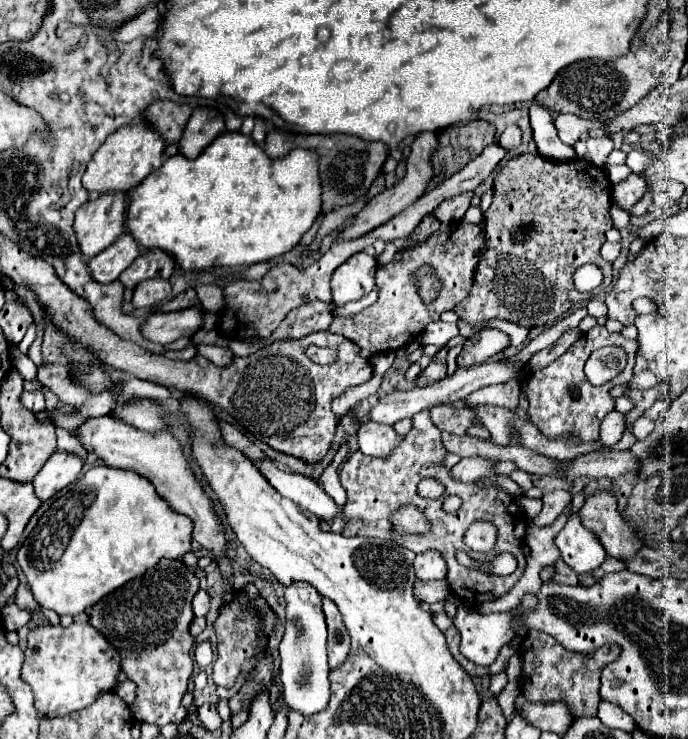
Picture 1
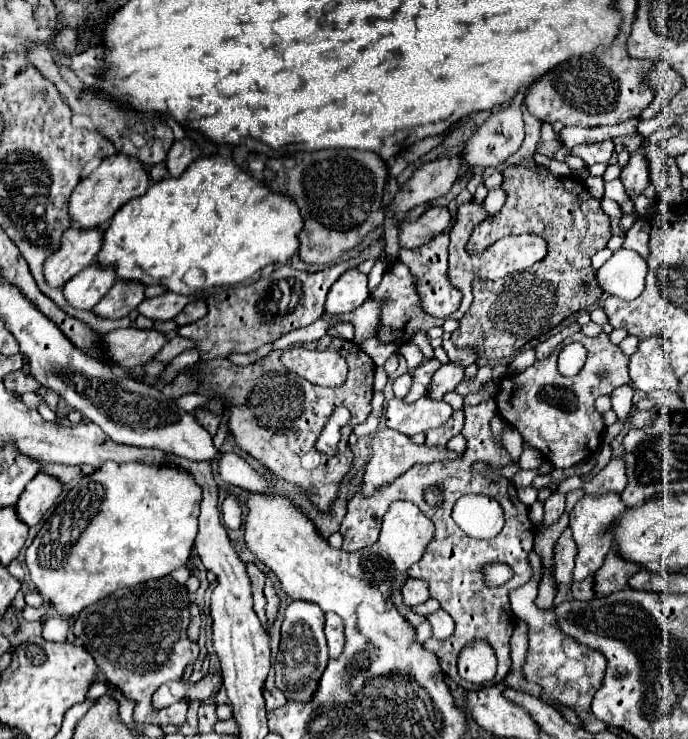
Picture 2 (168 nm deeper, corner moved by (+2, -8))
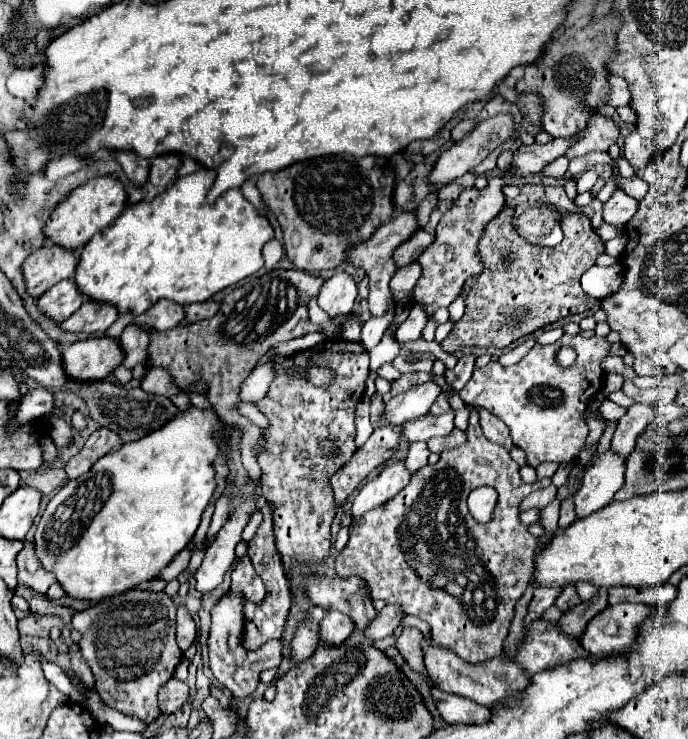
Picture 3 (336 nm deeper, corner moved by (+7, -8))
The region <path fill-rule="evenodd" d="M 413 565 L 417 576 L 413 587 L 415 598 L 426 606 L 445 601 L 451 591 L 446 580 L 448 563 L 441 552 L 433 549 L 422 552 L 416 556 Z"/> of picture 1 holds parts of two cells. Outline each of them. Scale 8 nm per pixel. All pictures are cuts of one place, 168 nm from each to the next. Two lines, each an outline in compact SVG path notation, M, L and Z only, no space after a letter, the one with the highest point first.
M433 549L418 554L413 565L417 579L420 580L446 579L448 573L448 563L444 556Z
M417 579L413 587L415 598L421 600L423 605L429 606L439 601L445 601L451 594L446 579L420 580Z

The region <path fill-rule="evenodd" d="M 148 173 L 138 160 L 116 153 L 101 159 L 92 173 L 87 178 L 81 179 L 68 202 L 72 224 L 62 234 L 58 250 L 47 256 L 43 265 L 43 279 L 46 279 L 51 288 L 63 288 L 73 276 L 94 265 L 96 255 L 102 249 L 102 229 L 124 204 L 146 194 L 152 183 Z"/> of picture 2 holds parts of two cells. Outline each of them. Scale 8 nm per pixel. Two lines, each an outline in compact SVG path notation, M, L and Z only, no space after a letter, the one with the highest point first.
M116 153L101 159L92 173L82 178L72 191L68 202L71 223L86 230L103 229L124 204L146 194L152 183L148 173L138 160L127 155Z
M71 224L70 228L62 234L58 250L46 257L43 265L43 279L46 279L46 283L51 288L61 289L73 276L76 276L88 266L93 266L96 262L96 255L102 249L102 236L102 228L86 230Z

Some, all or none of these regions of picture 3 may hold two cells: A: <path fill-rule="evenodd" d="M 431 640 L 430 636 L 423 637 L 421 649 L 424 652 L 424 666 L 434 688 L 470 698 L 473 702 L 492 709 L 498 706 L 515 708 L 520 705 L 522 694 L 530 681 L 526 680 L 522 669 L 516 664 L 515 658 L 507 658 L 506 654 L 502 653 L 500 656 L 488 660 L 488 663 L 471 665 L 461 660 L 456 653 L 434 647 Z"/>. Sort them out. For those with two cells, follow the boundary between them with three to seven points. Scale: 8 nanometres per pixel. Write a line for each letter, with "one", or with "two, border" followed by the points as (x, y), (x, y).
A: one

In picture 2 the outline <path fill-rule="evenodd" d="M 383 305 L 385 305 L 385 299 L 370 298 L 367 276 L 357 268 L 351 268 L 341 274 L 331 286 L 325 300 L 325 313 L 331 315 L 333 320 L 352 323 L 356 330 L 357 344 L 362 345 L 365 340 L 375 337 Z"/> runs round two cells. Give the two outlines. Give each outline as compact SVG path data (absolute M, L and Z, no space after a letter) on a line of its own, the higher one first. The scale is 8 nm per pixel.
M357 268L348 269L331 286L325 300L325 313L350 313L369 298L367 276Z
M366 299L362 306L350 313L331 315L331 319L340 322L352 323L356 330L357 344L362 345L365 340L375 337L380 320L380 313L385 299Z

